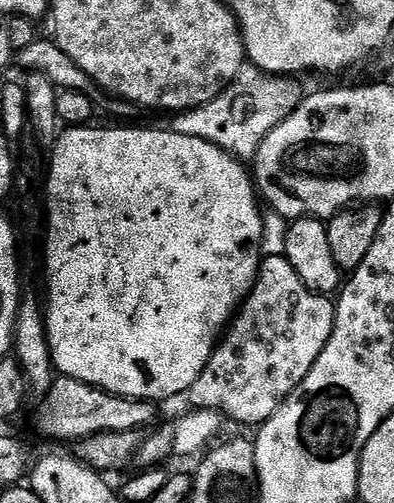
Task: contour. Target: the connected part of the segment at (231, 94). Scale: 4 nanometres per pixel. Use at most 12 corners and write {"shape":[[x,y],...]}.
{"shape":[[245,61],[209,104],[153,127],[254,158],[305,90]]}

